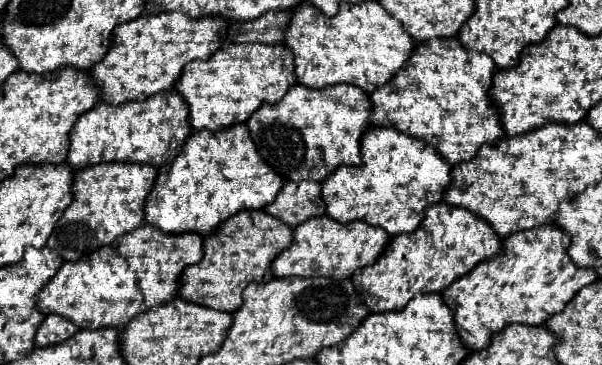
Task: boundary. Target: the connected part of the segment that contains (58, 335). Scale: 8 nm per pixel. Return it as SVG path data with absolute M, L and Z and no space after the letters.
M47 315L45 321L39 325L37 335L35 335L35 345L37 347L47 347L47 345L55 345L61 341L67 341L69 337L73 337L79 331L79 327L75 327L73 321L61 317L61 315Z

